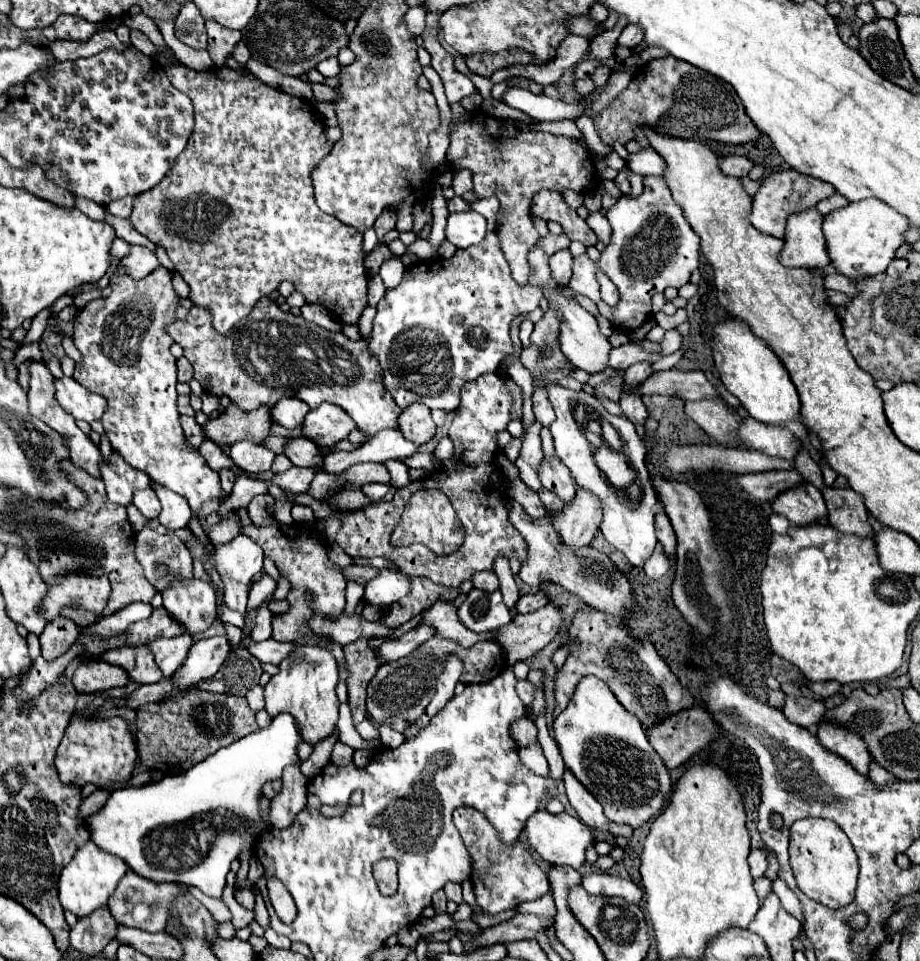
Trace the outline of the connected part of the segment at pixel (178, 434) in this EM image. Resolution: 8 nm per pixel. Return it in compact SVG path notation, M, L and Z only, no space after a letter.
M158 266L146 278L134 280L118 270L114 272L110 282L110 296L88 302L74 320L74 344L84 356L84 360L76 364L74 380L86 386L90 392L96 392L106 398L108 406L100 422L106 430L112 448L124 460L128 460L132 468L146 472L156 484L162 484L184 496L192 512L198 514L202 502L222 496L222 488L218 472L214 472L194 448L186 446L178 420L180 414L176 410L176 358L168 350L174 340L166 332L166 326L176 320L178 306L178 294L172 288L172 272L168 272L164 266Z

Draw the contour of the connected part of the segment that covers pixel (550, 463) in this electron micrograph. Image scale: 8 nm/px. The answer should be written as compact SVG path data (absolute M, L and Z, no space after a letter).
M544 456L538 464L538 478L544 488L556 492L562 500L566 500L566 504L572 502L576 484L572 484L572 476L570 476L568 468L564 468L560 458Z

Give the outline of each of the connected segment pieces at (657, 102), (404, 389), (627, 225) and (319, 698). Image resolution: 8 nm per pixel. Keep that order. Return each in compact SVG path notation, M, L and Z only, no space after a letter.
M674 56L652 60L644 64L644 70L636 70L628 84L628 90L618 94L610 106L600 112L596 130L600 138L612 146L612 142L626 144L632 140L634 126L640 128L642 124L652 126L662 134L702 142L714 140L722 144L744 144L760 136L760 130L748 118L744 104L728 82Z
M488 232L482 244L456 250L450 260L436 258L434 262L418 262L418 266L408 266L404 270L402 284L388 290L378 302L378 312L374 318L370 352L378 356L384 370L384 386L392 392L396 404L404 410L414 402L426 404L428 408L442 408L446 412L456 410L460 404L460 390L468 380L476 376L496 372L502 360L512 354L512 340L508 336L510 322L522 314L538 308L542 290L538 286L522 286L510 276L508 262L500 252L496 232Z
M644 176L644 192L640 196L622 196L608 210L608 220L612 224L612 240L604 248L598 268L614 284L628 284L626 288L618 288L620 302L614 308L602 302L594 276L596 264L590 262L586 254L574 258L568 286L578 294L588 296L598 306L600 314L606 316L618 330L630 332L650 318L650 300L656 292L664 292L668 286L680 288L690 280L690 274L698 268L700 238L684 218L682 208L672 200L662 176Z
M298 646L286 660L280 664L280 674L272 676L272 680L264 686L266 696L266 712L274 718L282 712L290 714L296 722L296 728L304 742L318 744L320 740L334 734L338 720L338 666L334 656L320 646Z

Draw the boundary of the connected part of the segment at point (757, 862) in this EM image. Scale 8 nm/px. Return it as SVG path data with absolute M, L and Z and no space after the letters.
M751 849L747 860L754 879L765 875L768 862L763 849Z

